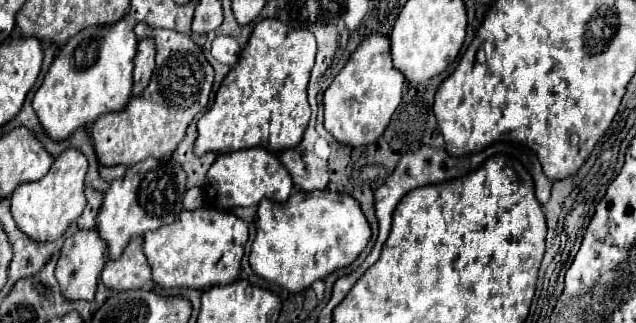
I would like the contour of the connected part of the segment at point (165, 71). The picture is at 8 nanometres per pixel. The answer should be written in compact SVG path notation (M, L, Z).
M150 28L150 38L156 42L158 54L148 88L138 98L130 100L126 110L102 114L92 124L94 150L102 166L134 166L146 158L164 158L172 154L178 142L182 142L182 136L186 136L192 118L208 104L214 70L204 58L202 48L196 46L190 36L176 30Z

